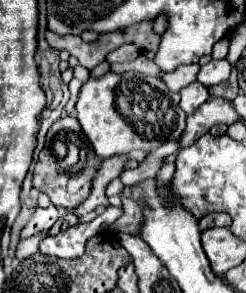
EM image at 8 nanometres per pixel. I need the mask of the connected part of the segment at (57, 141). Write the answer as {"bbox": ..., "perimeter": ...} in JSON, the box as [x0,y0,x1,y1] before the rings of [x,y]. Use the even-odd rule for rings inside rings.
{"bbox":[34,116,96,208],"perimeter":[[[62,116],[50,126],[46,134],[46,146],[42,148],[34,168],[34,188],[44,192],[56,208],[78,208],[88,198],[92,188],[96,174],[94,160],[96,154],[92,152],[92,144],[88,144],[80,122],[74,116]]]}

